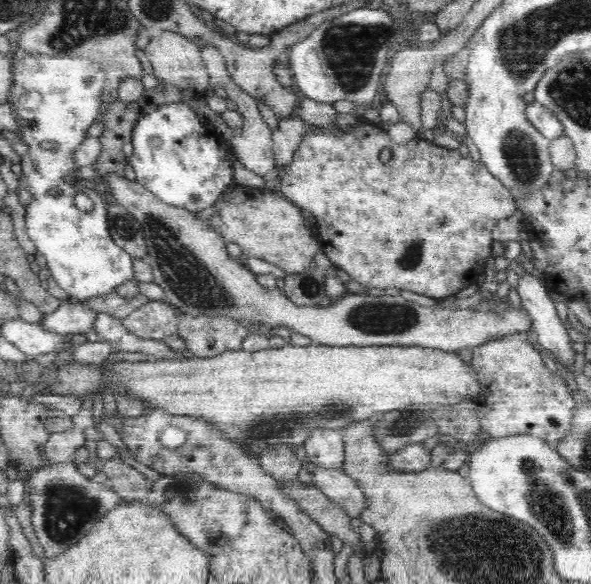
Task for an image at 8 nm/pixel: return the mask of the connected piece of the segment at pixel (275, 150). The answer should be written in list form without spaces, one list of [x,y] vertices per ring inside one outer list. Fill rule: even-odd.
[[[296,116],[279,119],[279,125],[279,130],[273,131],[272,135],[272,155],[276,165],[282,168],[292,161],[292,157],[304,137],[315,127],[301,121]]]

